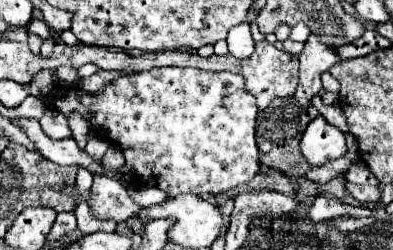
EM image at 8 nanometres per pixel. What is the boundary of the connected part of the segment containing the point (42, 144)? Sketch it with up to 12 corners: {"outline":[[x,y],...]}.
{"outline":[[17,120],[43,158],[61,166],[83,166],[105,174],[73,138],[51,140],[39,120]]}

